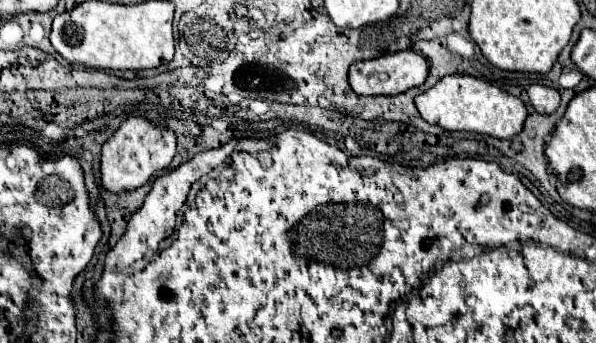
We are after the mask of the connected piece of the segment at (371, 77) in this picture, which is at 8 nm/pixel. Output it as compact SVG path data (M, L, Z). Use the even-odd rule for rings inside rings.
M413 49L387 53L371 61L357 61L349 67L349 85L357 91L357 95L399 95L411 87L419 87L425 83L429 75L429 65L423 55Z

